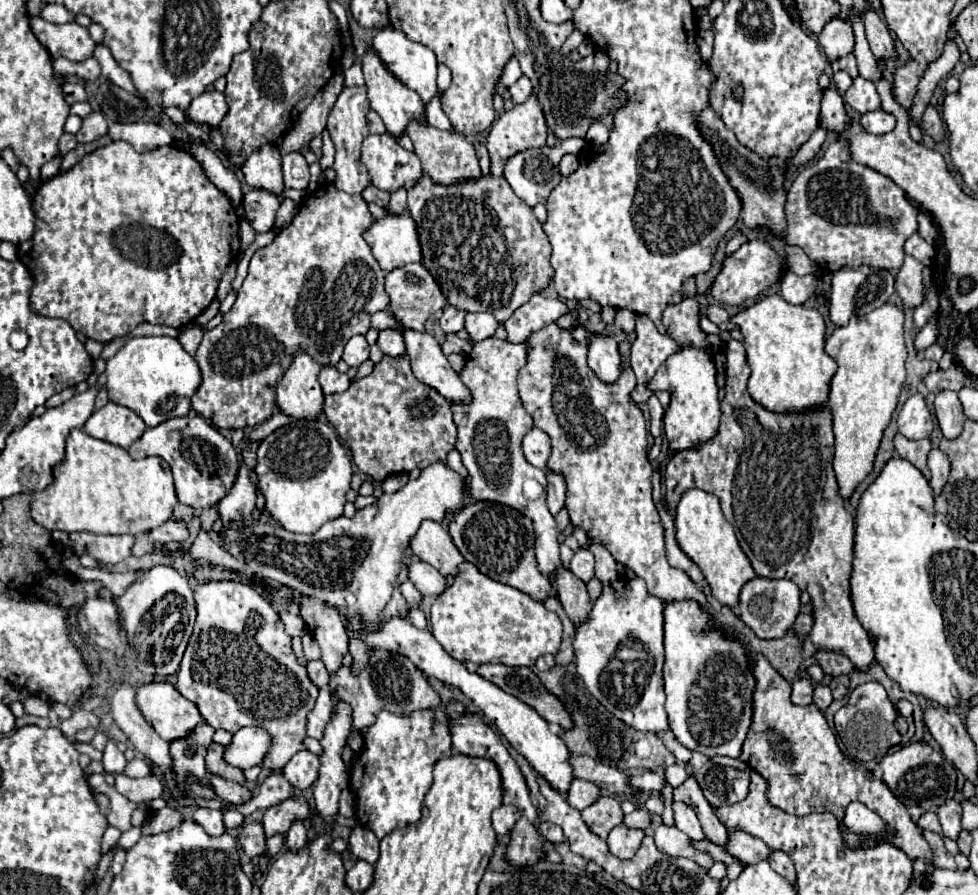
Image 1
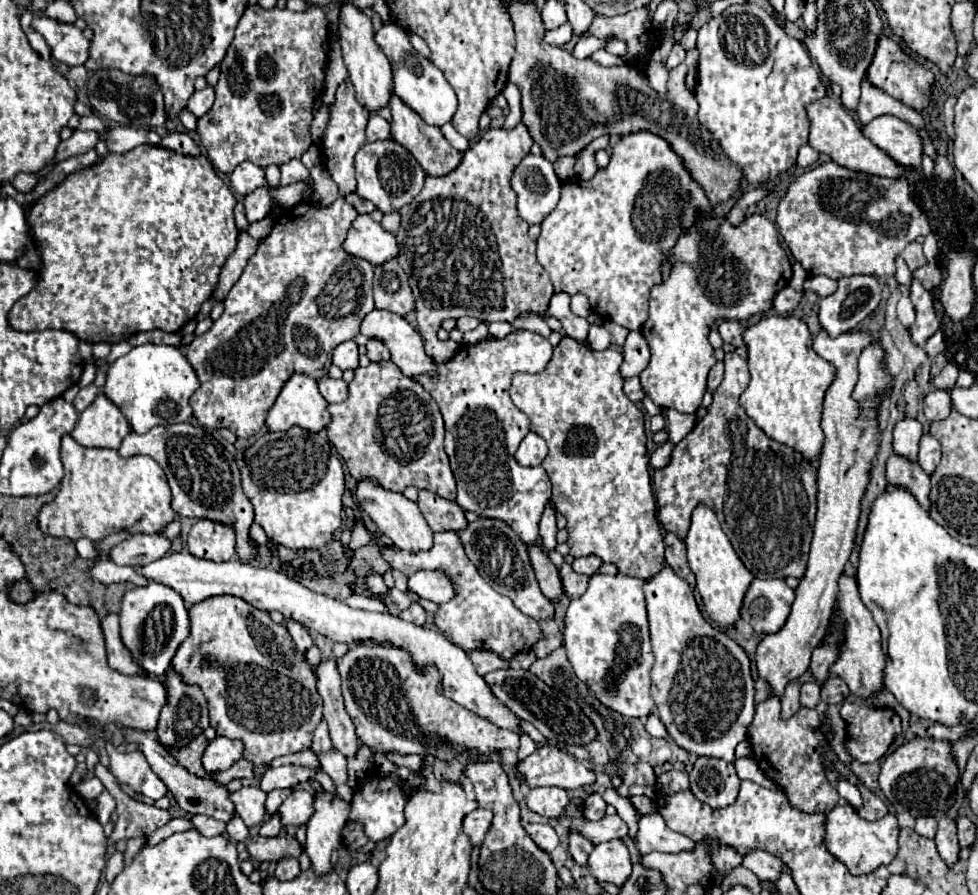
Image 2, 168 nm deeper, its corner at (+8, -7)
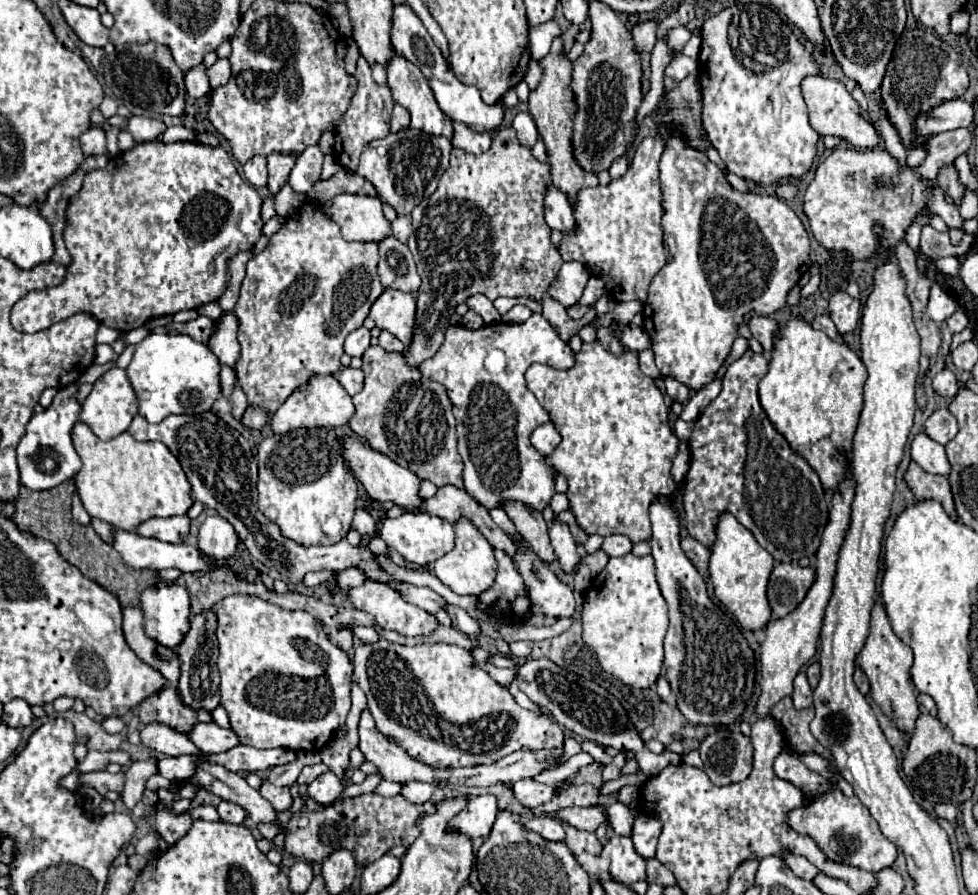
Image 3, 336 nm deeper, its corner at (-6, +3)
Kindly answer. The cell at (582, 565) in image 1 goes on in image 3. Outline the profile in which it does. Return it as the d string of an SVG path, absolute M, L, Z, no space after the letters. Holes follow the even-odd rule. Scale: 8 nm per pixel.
M608 535L604 537L604 543L600 547L608 557L622 557L632 551L632 543L624 535Z

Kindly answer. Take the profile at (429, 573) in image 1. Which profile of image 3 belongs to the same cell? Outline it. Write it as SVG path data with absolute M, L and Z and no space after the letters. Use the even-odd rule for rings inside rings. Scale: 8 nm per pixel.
M466 519L456 521L454 529L456 529L454 549L436 561L432 571L456 595L480 595L494 583L496 577L496 559L492 555L492 547L484 539L484 535Z

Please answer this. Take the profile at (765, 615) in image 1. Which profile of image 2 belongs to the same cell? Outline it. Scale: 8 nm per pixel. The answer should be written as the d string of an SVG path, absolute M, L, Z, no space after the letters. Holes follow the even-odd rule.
M754 579L742 605L742 619L760 633L776 633L790 615L794 591L784 579Z

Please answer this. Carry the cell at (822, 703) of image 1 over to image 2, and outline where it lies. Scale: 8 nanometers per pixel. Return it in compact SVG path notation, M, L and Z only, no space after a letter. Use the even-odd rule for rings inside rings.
M814 681L804 683L802 689L800 689L800 703L804 707L812 707L814 709L818 705L818 701L820 701L820 685L814 683Z

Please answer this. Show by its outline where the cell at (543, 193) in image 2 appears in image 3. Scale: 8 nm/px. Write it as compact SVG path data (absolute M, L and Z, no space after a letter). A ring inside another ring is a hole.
M548 185L546 187L546 197L544 197L544 213L546 213L546 223L552 229L574 229L574 215L572 215L572 205L566 197L566 193L562 193L556 185Z

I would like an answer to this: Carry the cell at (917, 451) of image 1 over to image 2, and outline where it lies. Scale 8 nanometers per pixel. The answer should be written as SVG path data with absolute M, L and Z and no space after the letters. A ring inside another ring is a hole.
M892 455L886 463L886 479L892 487L902 487L912 493L926 511L930 509L930 477L918 463Z

